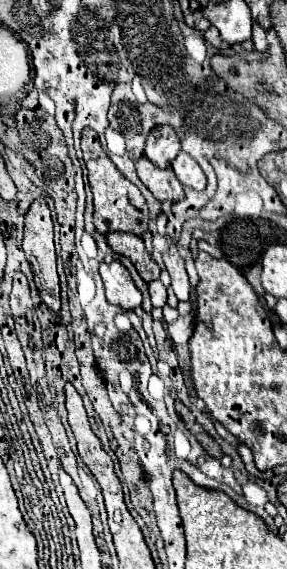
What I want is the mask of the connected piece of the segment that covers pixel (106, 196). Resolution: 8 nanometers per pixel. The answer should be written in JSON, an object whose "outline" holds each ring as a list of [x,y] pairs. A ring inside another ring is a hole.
{"outline":[[[83,129],[81,149],[83,149],[83,159],[85,159],[85,165],[89,171],[89,185],[91,185],[93,199],[95,199],[93,201],[95,203],[95,215],[93,215],[95,229],[103,235],[107,235],[111,231],[143,235],[147,231],[149,217],[147,217],[147,203],[145,203],[145,197],[141,195],[141,191],[117,171],[113,161],[101,149],[99,137],[93,129]]]}

